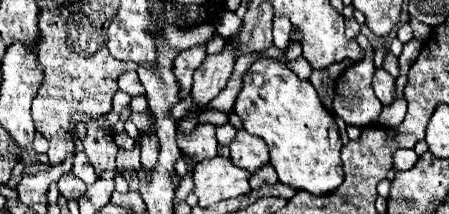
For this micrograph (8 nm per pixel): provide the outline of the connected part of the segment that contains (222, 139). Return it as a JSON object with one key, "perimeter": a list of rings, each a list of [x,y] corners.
{"perimeter":[[[223,124],[223,126],[219,126],[219,128],[217,128],[217,140],[219,140],[219,144],[229,146],[231,138],[235,138],[235,132],[237,132],[237,130],[235,130],[231,124]]]}

